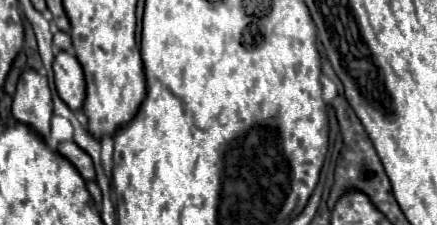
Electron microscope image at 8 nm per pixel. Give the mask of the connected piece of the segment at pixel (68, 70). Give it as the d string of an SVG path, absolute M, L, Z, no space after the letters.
M61 50L53 62L53 74L55 74L55 90L61 96L61 100L71 110L79 110L85 100L85 80L79 60L71 52Z

